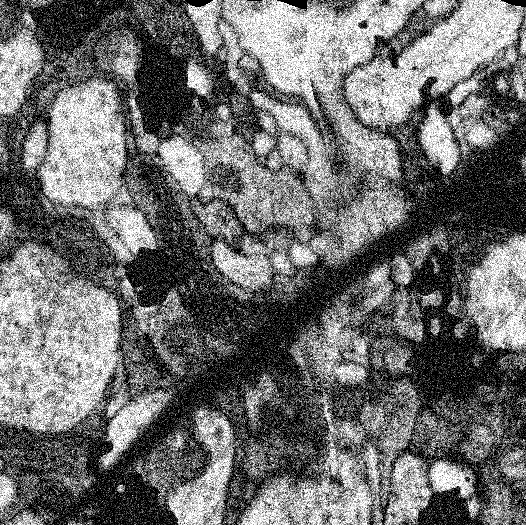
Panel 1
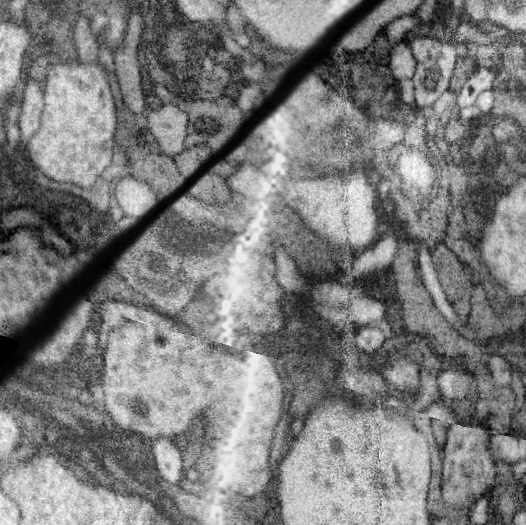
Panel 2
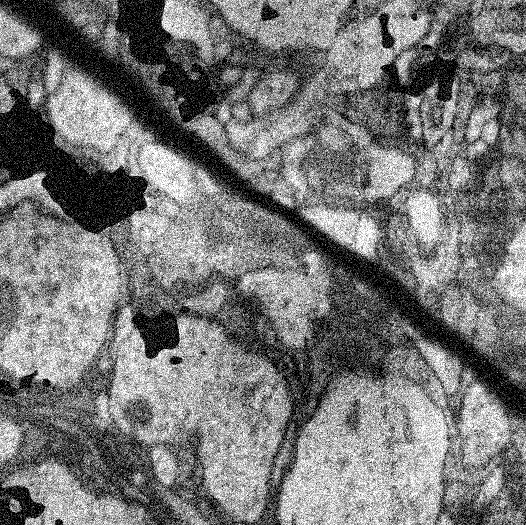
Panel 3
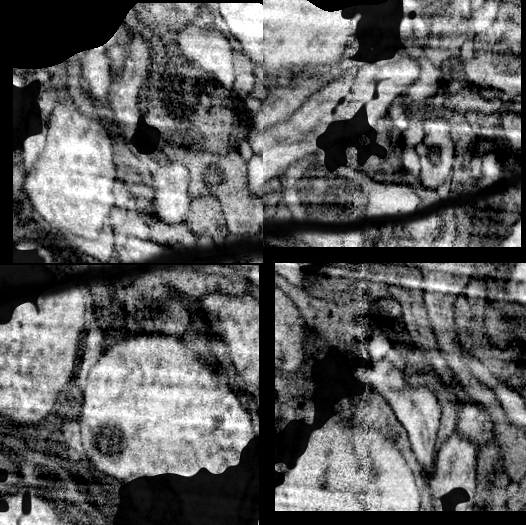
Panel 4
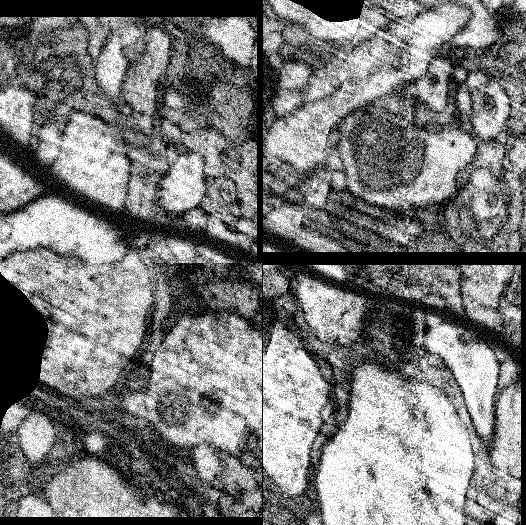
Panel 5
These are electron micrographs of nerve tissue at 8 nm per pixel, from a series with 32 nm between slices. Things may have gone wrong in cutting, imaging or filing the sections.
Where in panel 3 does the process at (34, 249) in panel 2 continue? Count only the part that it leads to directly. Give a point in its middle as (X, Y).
(41, 297)

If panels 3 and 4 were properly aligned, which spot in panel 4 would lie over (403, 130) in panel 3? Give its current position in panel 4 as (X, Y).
(401, 170)

